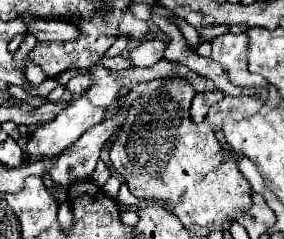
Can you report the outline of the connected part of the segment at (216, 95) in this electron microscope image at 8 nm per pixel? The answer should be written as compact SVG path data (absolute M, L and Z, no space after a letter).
M205 90L205 92L197 92L197 96L193 98L193 104L191 104L191 120L193 122L201 122L209 110L211 104L219 102L223 98L223 92L221 90Z

